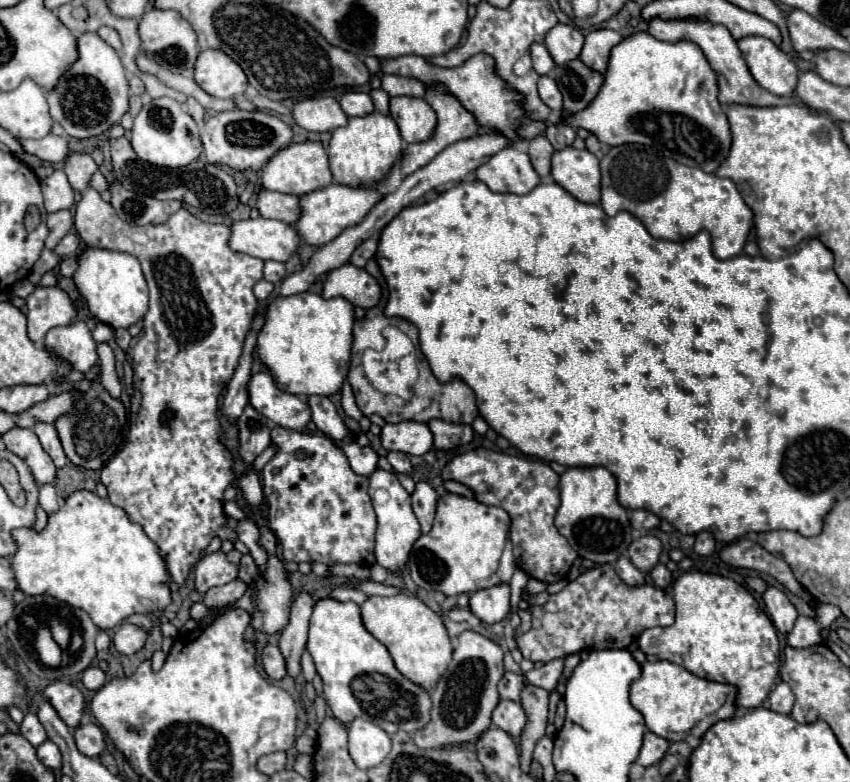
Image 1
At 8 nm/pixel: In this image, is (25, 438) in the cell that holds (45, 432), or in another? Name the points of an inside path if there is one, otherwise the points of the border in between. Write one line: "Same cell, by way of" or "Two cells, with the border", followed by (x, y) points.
Two cells, with the border (33, 429), (43, 449), (53, 459), (58, 468)

